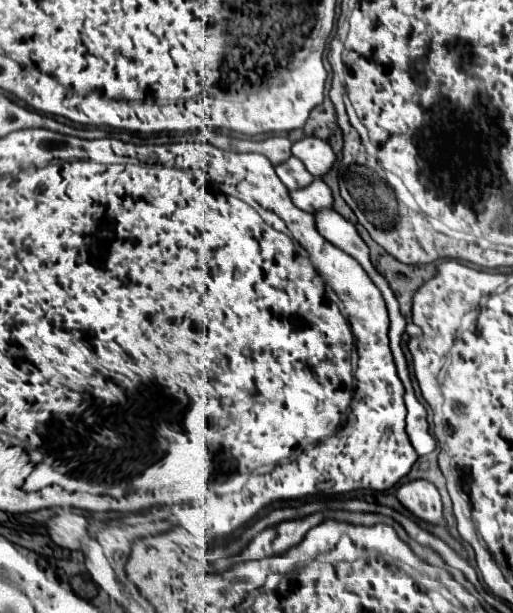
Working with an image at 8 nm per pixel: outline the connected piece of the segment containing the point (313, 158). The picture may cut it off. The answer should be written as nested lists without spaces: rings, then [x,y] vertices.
[[[305,137],[305,139],[295,141],[291,151],[295,157],[299,157],[305,163],[307,171],[317,179],[327,175],[337,159],[331,145],[317,137]]]

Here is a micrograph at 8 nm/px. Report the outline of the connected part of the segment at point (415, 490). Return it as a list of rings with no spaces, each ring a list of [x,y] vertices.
[[[415,479],[409,483],[403,483],[397,489],[397,499],[405,509],[409,509],[415,517],[427,521],[427,523],[439,523],[443,513],[443,503],[437,487],[431,481]]]

